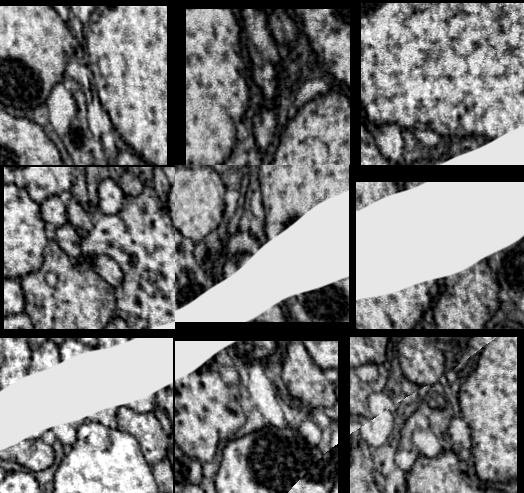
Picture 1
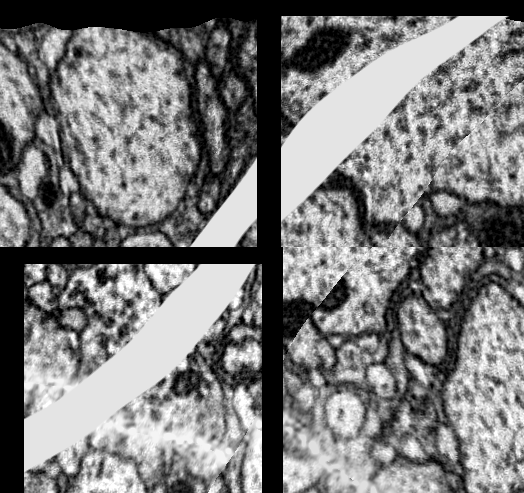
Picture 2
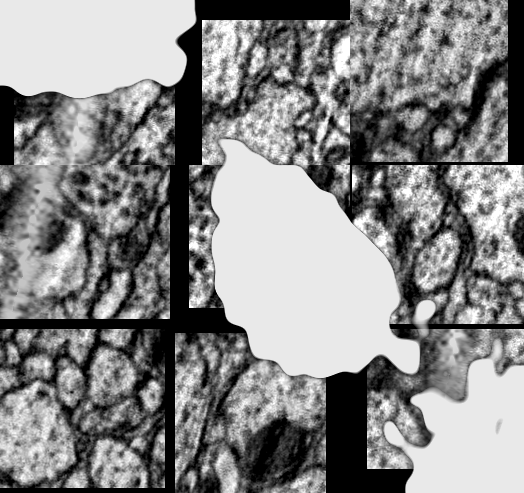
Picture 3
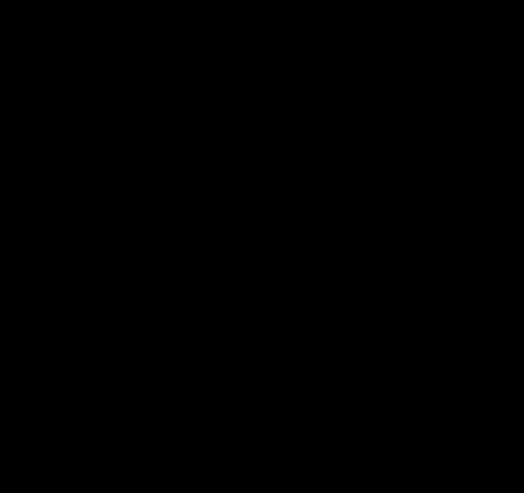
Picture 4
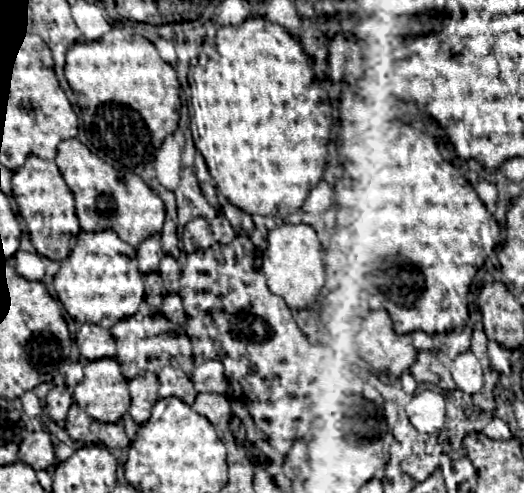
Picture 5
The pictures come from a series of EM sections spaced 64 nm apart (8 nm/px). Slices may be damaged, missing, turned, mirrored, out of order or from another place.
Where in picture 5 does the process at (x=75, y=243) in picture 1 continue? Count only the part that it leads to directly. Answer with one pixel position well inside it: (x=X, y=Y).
(x=155, y=292)

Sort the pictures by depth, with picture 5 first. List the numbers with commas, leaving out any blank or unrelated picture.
5, 3, 2, 1

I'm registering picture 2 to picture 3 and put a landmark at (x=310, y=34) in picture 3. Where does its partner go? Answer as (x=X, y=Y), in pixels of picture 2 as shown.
(x=391, y=404)

